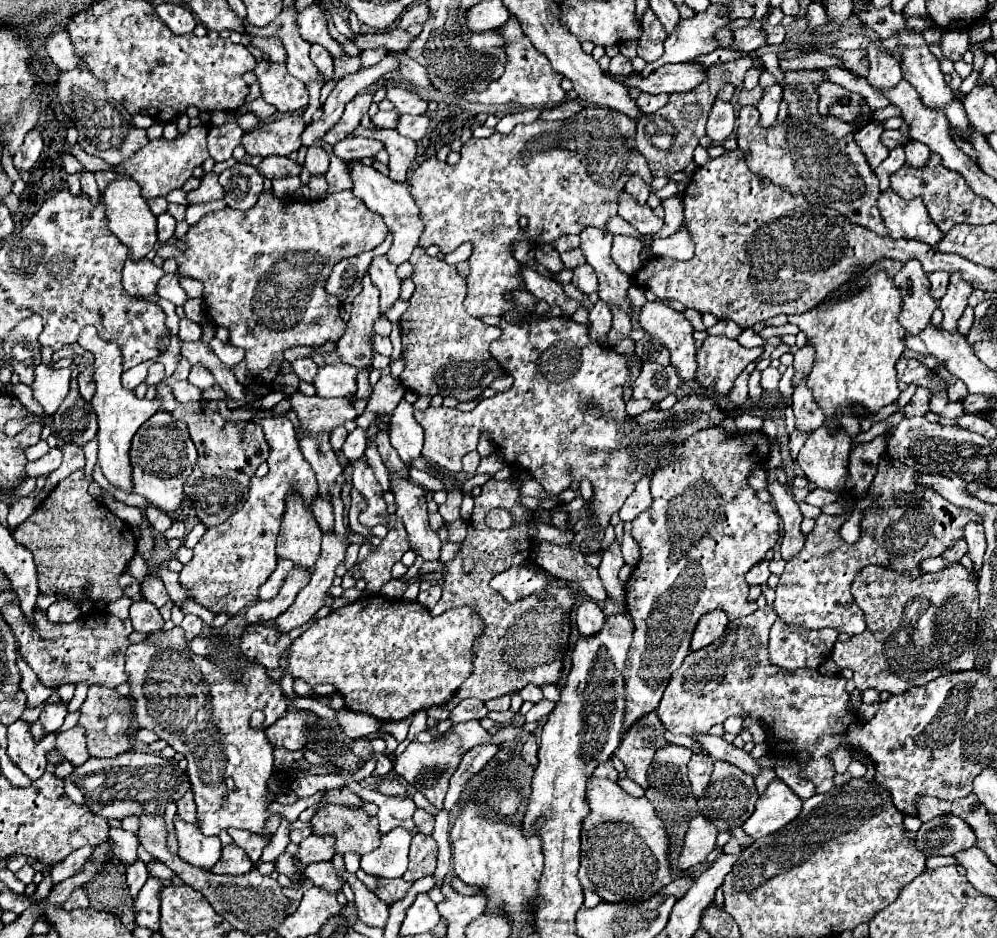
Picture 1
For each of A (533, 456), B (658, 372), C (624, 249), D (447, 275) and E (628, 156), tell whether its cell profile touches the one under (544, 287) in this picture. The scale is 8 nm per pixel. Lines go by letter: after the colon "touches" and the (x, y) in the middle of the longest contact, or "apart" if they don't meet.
A: touches (531, 293)
B: apart
C: apart
D: apart
E: touches (520, 277)

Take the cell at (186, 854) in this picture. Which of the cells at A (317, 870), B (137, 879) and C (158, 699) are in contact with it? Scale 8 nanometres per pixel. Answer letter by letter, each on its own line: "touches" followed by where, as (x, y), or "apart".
A: apart
B: apart
C: touches (205, 834)

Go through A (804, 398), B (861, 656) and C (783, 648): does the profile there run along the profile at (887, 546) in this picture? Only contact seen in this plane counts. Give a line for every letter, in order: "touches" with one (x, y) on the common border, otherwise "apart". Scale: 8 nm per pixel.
A: apart
B: touches (858, 604)
C: touches (808, 628)

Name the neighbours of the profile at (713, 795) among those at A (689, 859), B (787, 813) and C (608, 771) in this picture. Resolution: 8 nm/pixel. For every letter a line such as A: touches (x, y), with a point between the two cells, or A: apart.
A: touches (710, 821)
B: touches (753, 811)
C: apart

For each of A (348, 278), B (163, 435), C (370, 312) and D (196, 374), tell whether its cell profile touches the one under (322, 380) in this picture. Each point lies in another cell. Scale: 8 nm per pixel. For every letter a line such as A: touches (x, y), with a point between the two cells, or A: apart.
A: apart
B: apart
C: touches (349, 364)
D: apart

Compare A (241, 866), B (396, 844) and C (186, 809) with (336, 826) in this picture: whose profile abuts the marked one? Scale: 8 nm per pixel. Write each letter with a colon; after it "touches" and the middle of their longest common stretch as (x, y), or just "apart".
A: apart
B: touches (375, 848)
C: apart

